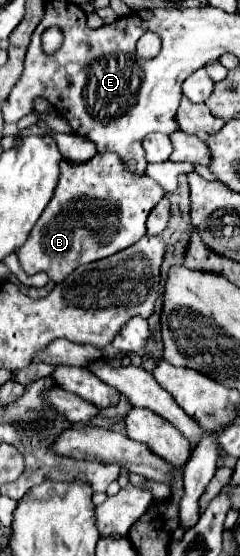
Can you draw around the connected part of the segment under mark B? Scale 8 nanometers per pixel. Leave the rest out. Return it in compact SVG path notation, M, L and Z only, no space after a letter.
M115 153L95 155L93 159L79 165L61 161L61 175L59 175L59 185L55 189L55 195L45 207L37 225L31 229L27 243L19 247L17 251L19 263L27 275L45 271L51 281L61 283L63 279L67 279L67 275L71 275L71 271L75 271L75 267L115 255L127 249L129 245L133 245L135 241L139 241L145 235L145 221L149 211L163 197L165 197L163 189L153 179L149 179L147 175L133 175L131 171L127 171L123 167L123 161Z

